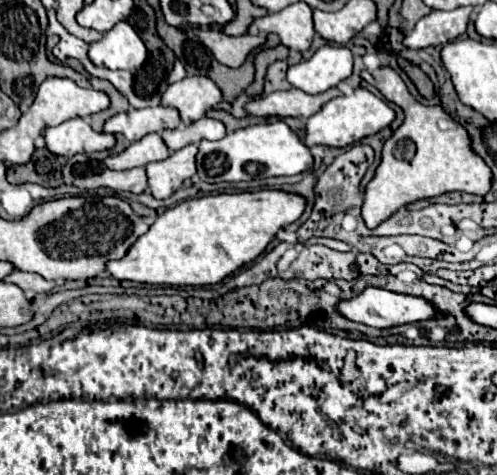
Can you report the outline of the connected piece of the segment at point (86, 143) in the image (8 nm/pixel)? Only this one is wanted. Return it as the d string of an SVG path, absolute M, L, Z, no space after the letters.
M72 118L58 126L46 128L44 138L46 138L46 148L52 154L64 158L72 158L74 154L108 150L116 144L116 138L112 134L94 132L90 124L86 124L82 118Z

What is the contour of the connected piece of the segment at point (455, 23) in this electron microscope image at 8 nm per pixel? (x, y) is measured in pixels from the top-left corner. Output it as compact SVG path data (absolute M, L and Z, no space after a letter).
M462 6L450 12L432 10L424 18L418 20L414 30L404 38L404 46L408 48L428 48L428 46L442 46L466 32L468 18L472 6Z

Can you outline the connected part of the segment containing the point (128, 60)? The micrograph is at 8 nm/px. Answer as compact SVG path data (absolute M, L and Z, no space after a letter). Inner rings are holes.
M118 22L102 40L90 44L88 56L96 66L110 70L138 70L148 52L136 30L128 22Z

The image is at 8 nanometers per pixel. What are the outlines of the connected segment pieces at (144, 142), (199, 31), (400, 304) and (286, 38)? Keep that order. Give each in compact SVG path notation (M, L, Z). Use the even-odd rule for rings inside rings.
M148 134L146 138L132 142L124 152L104 158L104 164L110 170L130 170L136 166L146 166L148 162L164 160L170 156L170 150L166 148L160 134Z
M194 28L196 36L200 38L200 42L214 54L214 58L230 68L238 68L242 66L242 62L246 60L246 56L262 46L266 42L266 36L258 34L258 36L228 36L220 30L210 30L210 28Z
M364 288L358 296L354 296L350 300L338 300L336 310L348 320L362 322L362 324L374 326L374 328L390 328L390 326L398 326L398 324L410 324L410 322L418 322L422 318L430 318L430 314L438 314L438 310L424 298L404 296L404 294L384 290L384 288Z
M306 2L290 4L288 8L266 14L264 18L258 18L250 24L250 34L258 32L274 32L280 36L282 44L290 50L304 52L310 48L314 38L314 24L312 24L312 8Z

